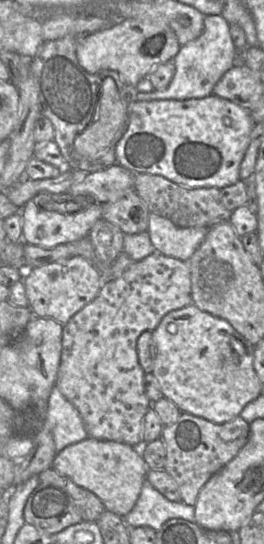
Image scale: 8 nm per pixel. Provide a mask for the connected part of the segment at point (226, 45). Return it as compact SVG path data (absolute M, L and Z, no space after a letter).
M204 19L202 34L195 40L181 46L179 52L173 58L175 74L167 88L163 90L136 94L136 101L149 101L152 99L185 100L190 98L202 98L213 92L215 84L232 67L237 64L237 49L247 47L244 30L238 25L230 25L227 22Z

